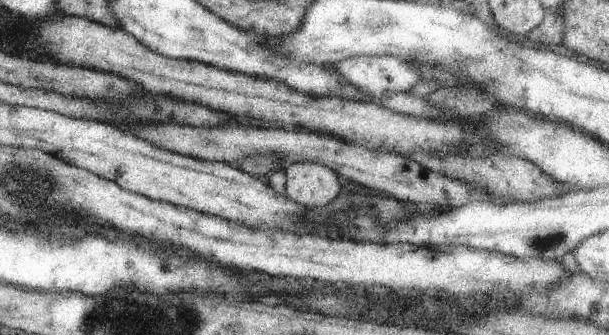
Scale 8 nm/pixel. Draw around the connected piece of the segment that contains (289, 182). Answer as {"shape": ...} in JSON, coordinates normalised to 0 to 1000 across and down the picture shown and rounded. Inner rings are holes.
{"shape":[[[481,487],[470,501],[470,585],[499,618],[529,618],[557,585],[557,522],[517,487]]]}

